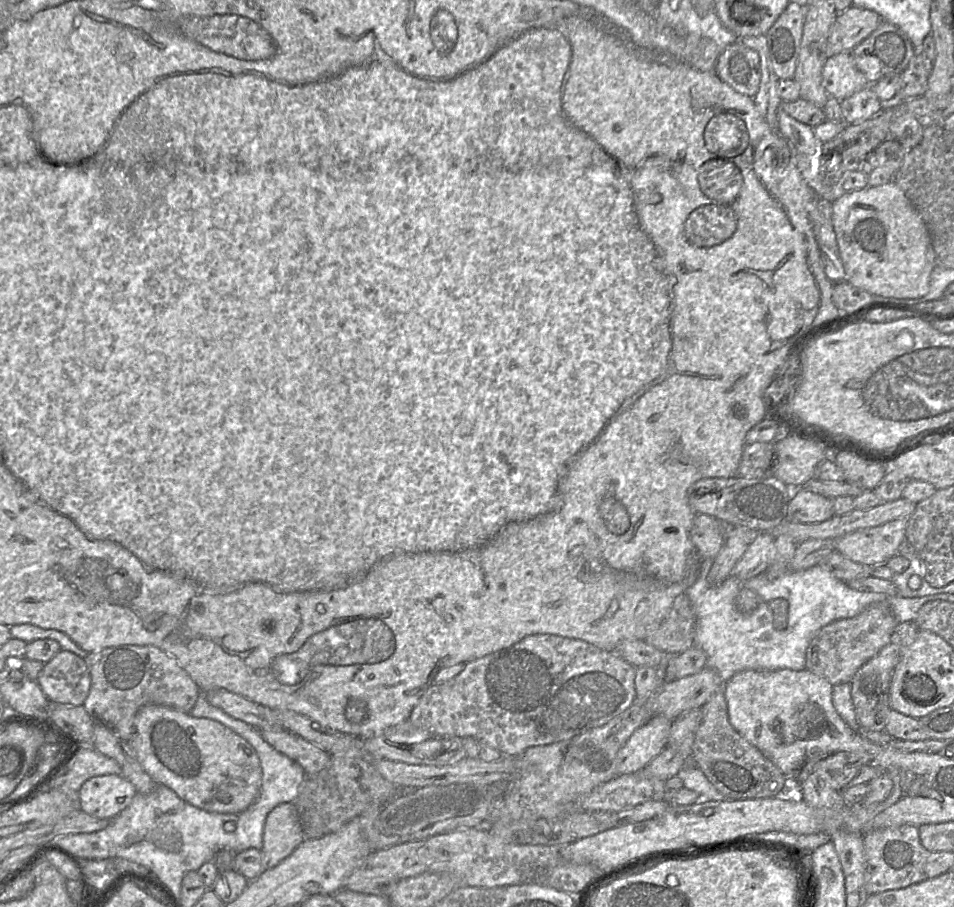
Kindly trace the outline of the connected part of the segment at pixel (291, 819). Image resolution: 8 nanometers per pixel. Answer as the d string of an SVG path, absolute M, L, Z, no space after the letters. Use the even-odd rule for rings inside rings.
M293 802L276 806L267 816L263 831L263 869L275 867L304 840L298 810Z

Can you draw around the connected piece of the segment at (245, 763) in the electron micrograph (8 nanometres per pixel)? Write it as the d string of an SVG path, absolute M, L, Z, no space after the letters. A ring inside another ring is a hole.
M146 705L134 719L135 733L129 740L136 758L156 784L167 786L182 800L208 812L235 814L245 811L258 797L262 783L260 759L253 746L221 723L195 718L165 706Z

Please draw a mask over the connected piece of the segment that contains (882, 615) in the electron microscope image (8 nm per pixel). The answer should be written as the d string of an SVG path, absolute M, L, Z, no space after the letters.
M886 601L871 604L852 618L836 620L824 626L812 638L806 651L806 669L833 686L850 683L856 671L889 643L898 624Z

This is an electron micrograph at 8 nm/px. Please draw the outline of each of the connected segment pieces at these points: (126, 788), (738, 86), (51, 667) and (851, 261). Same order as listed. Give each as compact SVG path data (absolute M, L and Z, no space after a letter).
M121 775L96 776L82 785L78 806L90 816L111 820L131 804L136 794L135 786Z
M736 41L718 56L714 73L735 91L754 97L761 80L759 55Z
M60 650L44 665L36 682L49 701L80 706L89 694L91 678L83 658Z
M894 181L837 193L832 202L832 223L847 282L883 298L916 299L929 292L930 275L937 265L931 238L922 217Z

